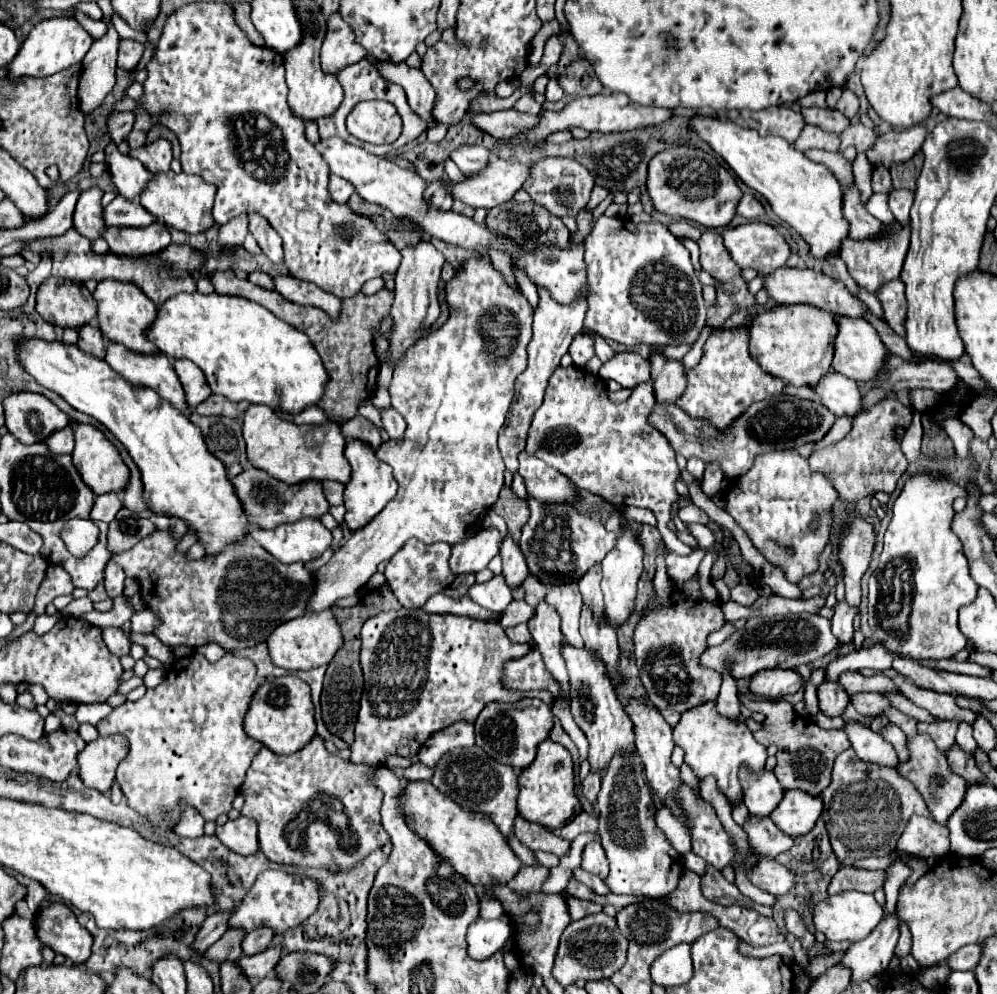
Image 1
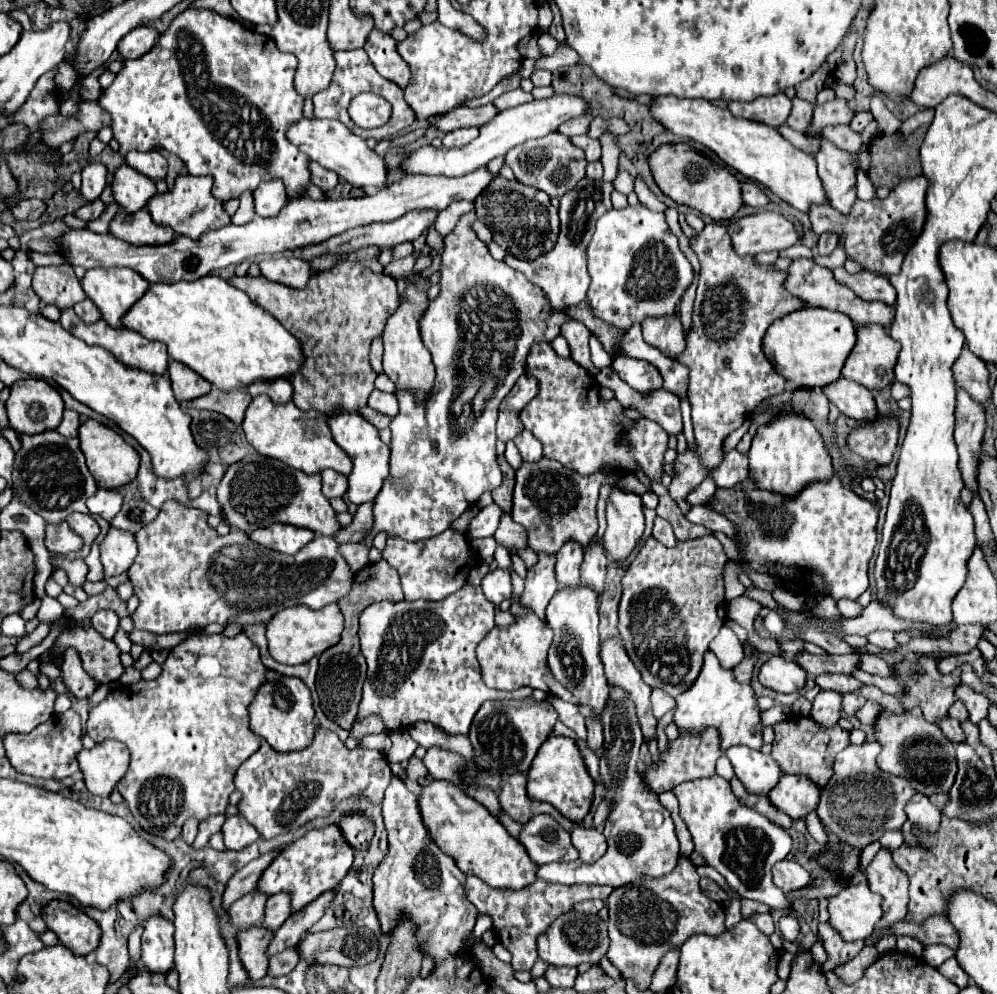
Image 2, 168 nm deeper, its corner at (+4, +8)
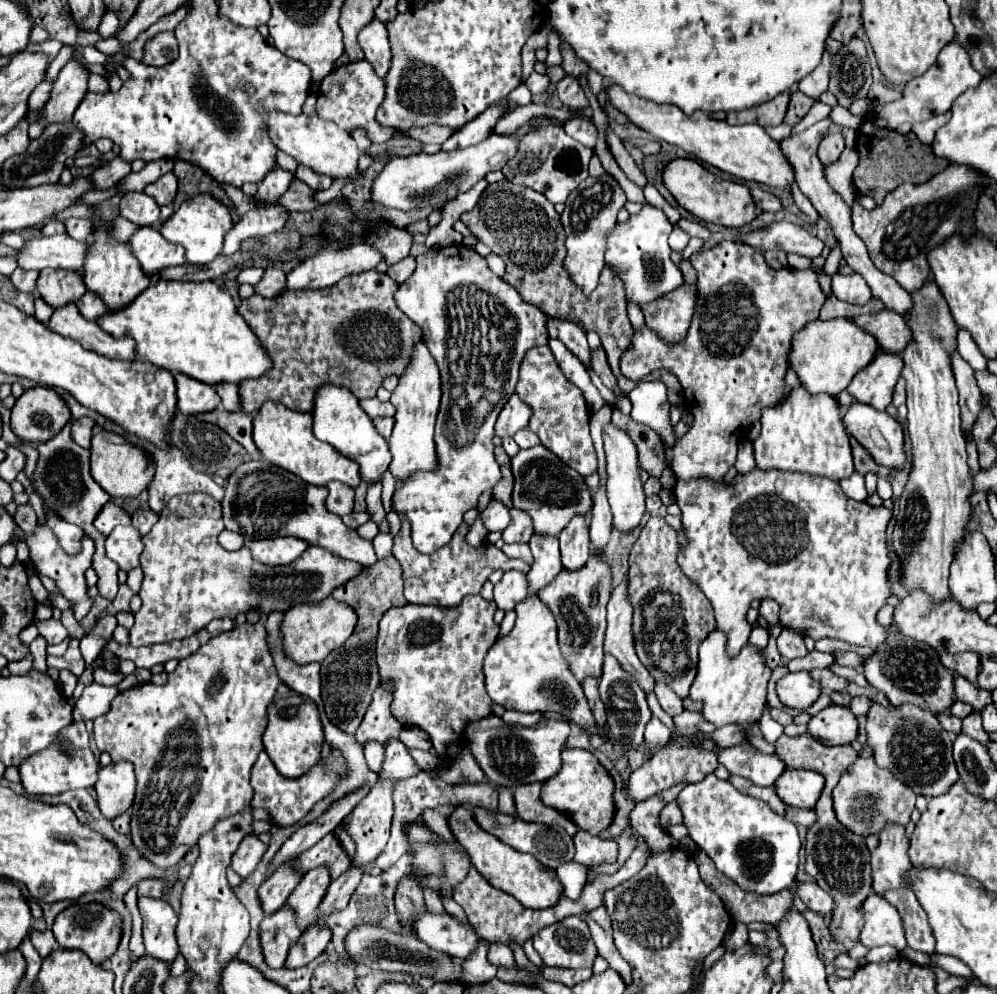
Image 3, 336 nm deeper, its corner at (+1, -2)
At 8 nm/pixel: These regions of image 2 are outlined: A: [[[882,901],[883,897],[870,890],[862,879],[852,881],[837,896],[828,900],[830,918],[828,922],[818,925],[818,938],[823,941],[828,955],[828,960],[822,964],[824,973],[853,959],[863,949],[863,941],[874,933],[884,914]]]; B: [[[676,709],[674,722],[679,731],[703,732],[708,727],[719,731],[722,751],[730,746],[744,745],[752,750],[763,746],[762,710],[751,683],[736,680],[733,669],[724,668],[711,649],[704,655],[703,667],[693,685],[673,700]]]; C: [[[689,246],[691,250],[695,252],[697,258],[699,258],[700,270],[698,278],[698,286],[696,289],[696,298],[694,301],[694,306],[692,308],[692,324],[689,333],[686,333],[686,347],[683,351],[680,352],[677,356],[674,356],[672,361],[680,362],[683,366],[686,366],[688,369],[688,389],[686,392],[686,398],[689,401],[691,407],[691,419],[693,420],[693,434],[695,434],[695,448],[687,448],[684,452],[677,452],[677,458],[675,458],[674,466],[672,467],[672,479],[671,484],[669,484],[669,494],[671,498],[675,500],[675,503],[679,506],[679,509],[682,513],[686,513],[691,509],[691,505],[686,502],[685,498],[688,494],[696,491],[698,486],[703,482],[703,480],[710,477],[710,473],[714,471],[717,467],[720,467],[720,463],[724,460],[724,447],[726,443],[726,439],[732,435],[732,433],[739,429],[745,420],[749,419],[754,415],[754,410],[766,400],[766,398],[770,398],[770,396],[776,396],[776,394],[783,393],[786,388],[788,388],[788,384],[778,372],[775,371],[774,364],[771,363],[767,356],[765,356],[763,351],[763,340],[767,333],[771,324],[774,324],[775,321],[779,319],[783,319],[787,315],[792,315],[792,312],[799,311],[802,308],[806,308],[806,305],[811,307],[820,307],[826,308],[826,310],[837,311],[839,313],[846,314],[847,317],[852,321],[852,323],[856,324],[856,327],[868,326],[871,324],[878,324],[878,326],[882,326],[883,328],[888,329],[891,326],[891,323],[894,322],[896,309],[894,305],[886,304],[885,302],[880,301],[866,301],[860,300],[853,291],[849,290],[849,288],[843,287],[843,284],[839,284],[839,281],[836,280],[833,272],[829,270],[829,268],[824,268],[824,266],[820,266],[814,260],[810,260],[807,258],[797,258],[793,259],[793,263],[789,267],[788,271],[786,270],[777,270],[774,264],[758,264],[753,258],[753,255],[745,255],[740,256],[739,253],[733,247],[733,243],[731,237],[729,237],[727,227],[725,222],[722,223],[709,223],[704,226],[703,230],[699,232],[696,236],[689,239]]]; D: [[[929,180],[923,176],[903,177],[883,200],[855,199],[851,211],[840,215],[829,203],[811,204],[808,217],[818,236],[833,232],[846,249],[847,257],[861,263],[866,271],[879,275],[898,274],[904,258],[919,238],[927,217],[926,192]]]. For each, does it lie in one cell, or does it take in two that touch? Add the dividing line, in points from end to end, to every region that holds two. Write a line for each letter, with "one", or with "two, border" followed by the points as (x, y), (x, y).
A: two, border (828, 920), (845, 940), (860, 940), (862, 942)
B: one
C: two, border (788, 271), (784, 283), (785, 288), (806, 304)
D: one

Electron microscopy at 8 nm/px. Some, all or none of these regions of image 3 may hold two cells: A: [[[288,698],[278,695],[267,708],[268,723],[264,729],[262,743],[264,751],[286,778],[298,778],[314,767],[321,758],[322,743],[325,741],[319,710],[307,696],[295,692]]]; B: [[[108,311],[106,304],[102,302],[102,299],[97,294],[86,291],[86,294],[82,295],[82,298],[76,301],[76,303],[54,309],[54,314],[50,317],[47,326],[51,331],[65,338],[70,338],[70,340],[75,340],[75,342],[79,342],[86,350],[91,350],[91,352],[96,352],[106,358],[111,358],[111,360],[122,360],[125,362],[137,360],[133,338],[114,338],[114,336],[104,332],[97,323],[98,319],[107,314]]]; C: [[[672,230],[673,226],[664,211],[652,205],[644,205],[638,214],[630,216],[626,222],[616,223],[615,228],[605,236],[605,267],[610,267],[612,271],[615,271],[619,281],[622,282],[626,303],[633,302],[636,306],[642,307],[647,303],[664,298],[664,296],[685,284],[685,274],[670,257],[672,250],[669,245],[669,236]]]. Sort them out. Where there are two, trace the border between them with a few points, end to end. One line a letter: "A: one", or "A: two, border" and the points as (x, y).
A: one
B: two, border (75, 303), (83, 317), (96, 322)
C: one

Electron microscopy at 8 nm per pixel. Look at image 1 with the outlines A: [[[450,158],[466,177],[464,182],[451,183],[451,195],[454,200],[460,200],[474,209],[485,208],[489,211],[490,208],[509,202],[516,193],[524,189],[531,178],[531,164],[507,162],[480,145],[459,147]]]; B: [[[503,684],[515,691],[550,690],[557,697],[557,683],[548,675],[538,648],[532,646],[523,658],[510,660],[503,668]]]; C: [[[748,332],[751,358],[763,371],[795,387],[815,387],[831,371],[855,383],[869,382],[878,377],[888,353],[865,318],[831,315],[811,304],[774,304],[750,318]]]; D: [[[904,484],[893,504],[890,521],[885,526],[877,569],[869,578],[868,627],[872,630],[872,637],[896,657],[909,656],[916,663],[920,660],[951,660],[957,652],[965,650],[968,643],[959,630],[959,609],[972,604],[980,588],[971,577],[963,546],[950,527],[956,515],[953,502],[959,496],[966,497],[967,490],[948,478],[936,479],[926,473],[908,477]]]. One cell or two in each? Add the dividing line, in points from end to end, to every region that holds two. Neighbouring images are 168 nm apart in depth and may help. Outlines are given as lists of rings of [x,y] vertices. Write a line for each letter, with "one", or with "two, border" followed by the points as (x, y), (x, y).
A: two, border (490, 153), (487, 166), (479, 173), (466, 177)
B: one
C: two, border (834, 315), (837, 330), (833, 339), (832, 370)
D: one

